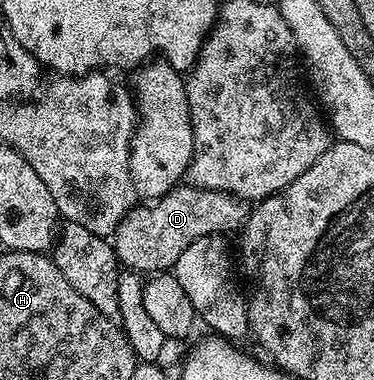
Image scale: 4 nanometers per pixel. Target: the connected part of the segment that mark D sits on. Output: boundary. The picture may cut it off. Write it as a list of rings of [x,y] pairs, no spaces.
[[[179,184],[164,196],[147,201],[145,204],[135,204],[130,209],[113,232],[114,255],[127,271],[137,272],[143,276],[153,276],[159,272],[169,271],[177,264],[177,260],[193,241],[209,234],[221,235],[227,232],[226,230],[237,231],[248,217],[247,207],[242,206],[245,205],[232,194],[196,188],[189,184]]]

